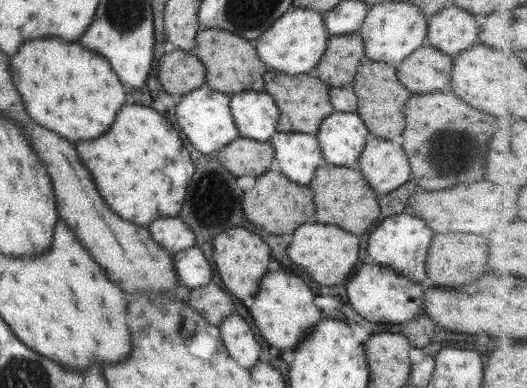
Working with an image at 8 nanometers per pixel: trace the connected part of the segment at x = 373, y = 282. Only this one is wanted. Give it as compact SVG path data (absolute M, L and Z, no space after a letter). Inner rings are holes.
M364 265L360 267L350 281L346 283L346 295L348 304L352 309L368 322L372 323L406 323L416 316L414 313L420 309L422 303L422 289L420 285L398 277L392 269L380 267L380 265Z

